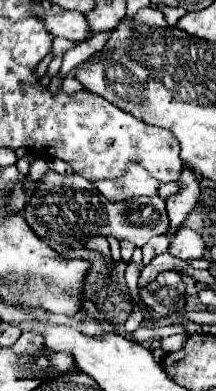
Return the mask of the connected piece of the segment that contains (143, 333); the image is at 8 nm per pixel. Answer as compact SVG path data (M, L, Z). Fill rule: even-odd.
M170 325L170 327L158 327L158 329L148 329L148 327L138 327L132 333L132 339L136 339L138 343L148 341L148 339L162 339L176 333L186 333L184 325Z

